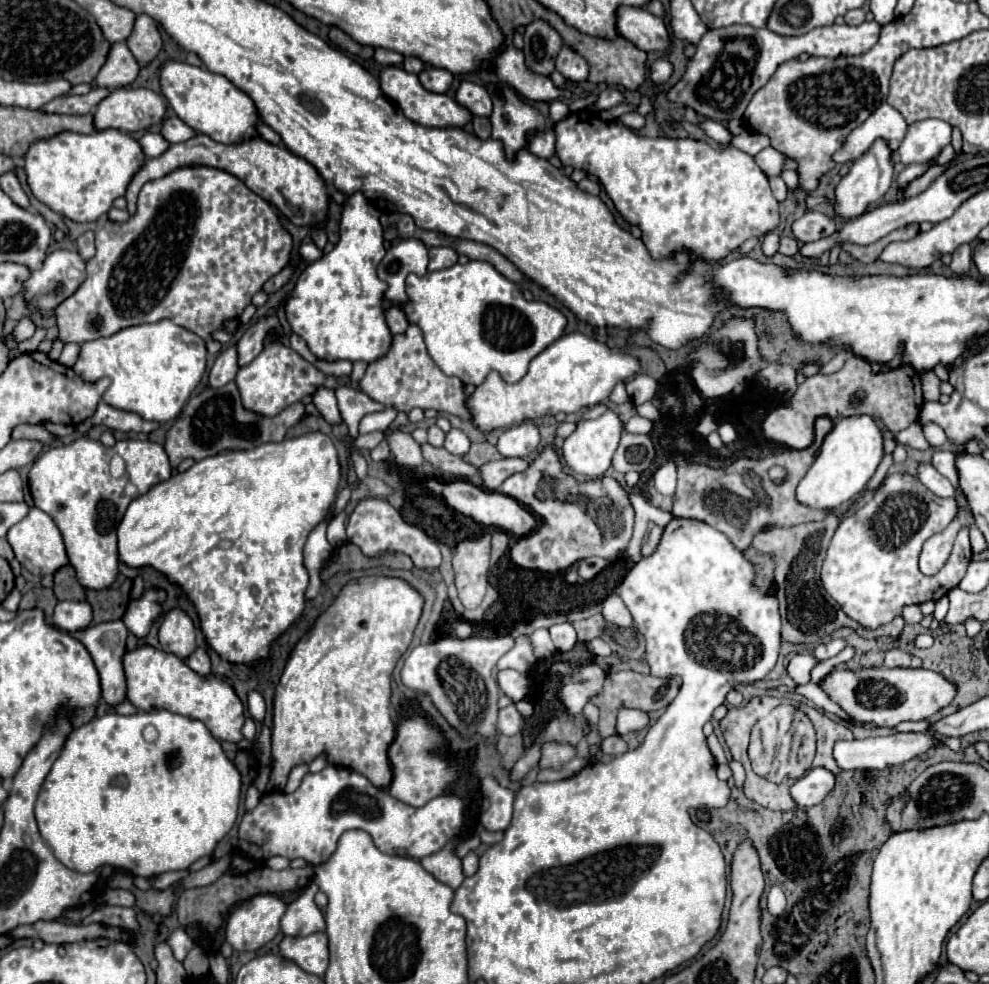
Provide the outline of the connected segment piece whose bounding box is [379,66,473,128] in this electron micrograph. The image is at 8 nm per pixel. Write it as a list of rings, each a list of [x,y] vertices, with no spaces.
[[[387,66],[379,72],[379,86],[381,92],[397,104],[397,108],[413,122],[421,124],[421,126],[439,126],[439,128],[463,128],[473,116],[459,104],[455,104],[453,98],[449,98],[447,94],[435,94],[435,92],[427,92],[417,74],[409,74],[403,68],[397,66]]]

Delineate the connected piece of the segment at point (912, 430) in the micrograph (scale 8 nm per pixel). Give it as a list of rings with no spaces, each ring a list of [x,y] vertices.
[[[919,420],[913,422],[913,424],[909,424],[909,428],[901,430],[901,432],[895,434],[893,438],[895,438],[899,444],[909,444],[911,448],[917,448],[917,450],[927,450],[927,448],[929,448],[929,444],[927,444],[927,440],[925,440],[925,436],[923,436],[923,432],[921,432],[921,422],[919,422]]]

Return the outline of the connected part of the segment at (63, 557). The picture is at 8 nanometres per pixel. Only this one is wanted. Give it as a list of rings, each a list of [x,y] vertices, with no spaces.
[[[37,506],[29,508],[27,516],[21,522],[17,522],[13,528],[9,528],[7,540],[9,540],[9,544],[11,544],[13,552],[15,552],[15,558],[21,562],[21,566],[25,566],[29,572],[33,572],[37,576],[53,574],[53,572],[57,572],[61,566],[65,566],[69,562],[67,554],[65,554],[65,544],[63,544],[59,528]]]

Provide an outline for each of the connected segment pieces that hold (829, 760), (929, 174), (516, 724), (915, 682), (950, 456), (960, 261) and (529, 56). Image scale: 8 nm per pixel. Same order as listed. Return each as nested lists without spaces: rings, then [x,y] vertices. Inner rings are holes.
[[[799,706],[799,710],[803,710],[809,716],[809,720],[813,722],[815,734],[817,734],[817,756],[815,756],[815,762],[819,766],[827,768],[827,770],[833,770],[833,774],[839,774],[841,770],[837,768],[837,764],[835,764],[835,760],[831,756],[831,750],[833,750],[833,744],[837,740],[853,740],[853,732],[847,726],[827,718],[825,714],[821,714],[815,708]]]
[[[931,166],[921,178],[917,178],[915,182],[909,184],[909,188],[905,190],[905,198],[911,198],[911,196],[915,196],[915,194],[921,194],[943,170],[945,170],[945,166]]]
[[[509,704],[507,708],[499,710],[499,720],[497,720],[497,730],[503,736],[515,736],[523,728],[523,716],[515,708],[515,704]]]
[[[881,666],[881,668],[863,668],[861,672],[837,668],[837,670],[831,670],[825,678],[821,678],[819,688],[833,702],[837,702],[855,722],[867,722],[867,724],[881,726],[881,728],[893,728],[899,722],[907,722],[907,720],[925,720],[933,716],[937,710],[949,706],[951,700],[955,698],[955,686],[949,680],[945,680],[941,674],[933,670],[923,670],[923,668],[885,668]]]
[[[935,450],[933,458],[931,458],[931,464],[935,466],[937,472],[941,472],[945,478],[949,478],[955,484],[955,488],[957,488],[959,476],[957,476],[957,470],[955,470],[955,454],[953,452]]]
[[[959,246],[955,250],[955,262],[951,262],[951,270],[955,274],[967,274],[971,266],[971,246]]]
[[[537,20],[525,28],[523,34],[525,64],[531,72],[549,76],[555,70],[555,56],[561,50],[561,36],[543,20]]]

